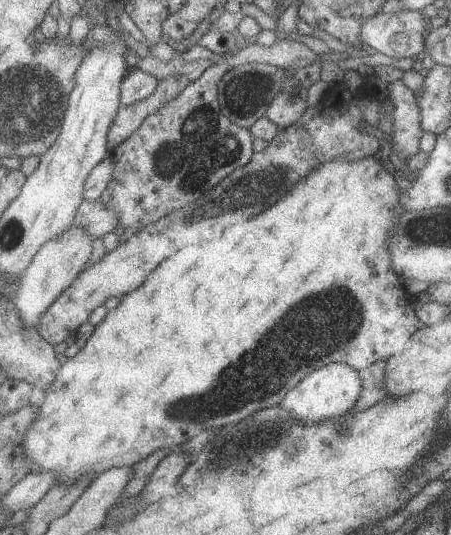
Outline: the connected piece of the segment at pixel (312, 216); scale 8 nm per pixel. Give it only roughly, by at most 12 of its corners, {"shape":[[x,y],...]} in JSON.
{"shape":[[330,161],[120,298],[44,392],[76,483],[423,328],[382,165]]}

